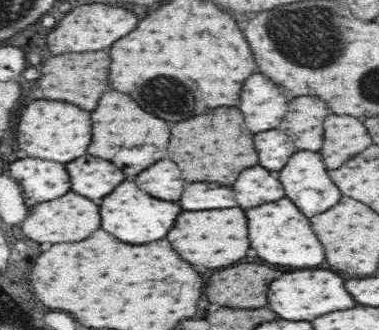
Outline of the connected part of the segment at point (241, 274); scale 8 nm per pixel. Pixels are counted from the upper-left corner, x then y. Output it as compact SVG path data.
M243 263L215 273L205 295L211 303L231 309L253 309L267 305L269 283L275 279L275 271L257 263Z

